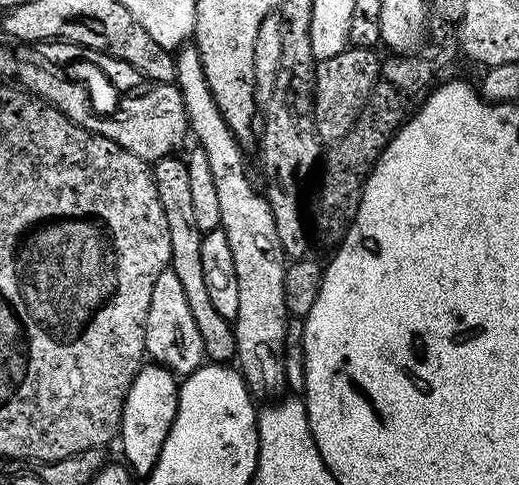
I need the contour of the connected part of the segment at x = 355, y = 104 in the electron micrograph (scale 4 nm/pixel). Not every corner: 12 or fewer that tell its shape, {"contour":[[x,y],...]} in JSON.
{"contour":[[374,49],[317,62],[313,113],[323,142],[356,123],[382,71]]}

